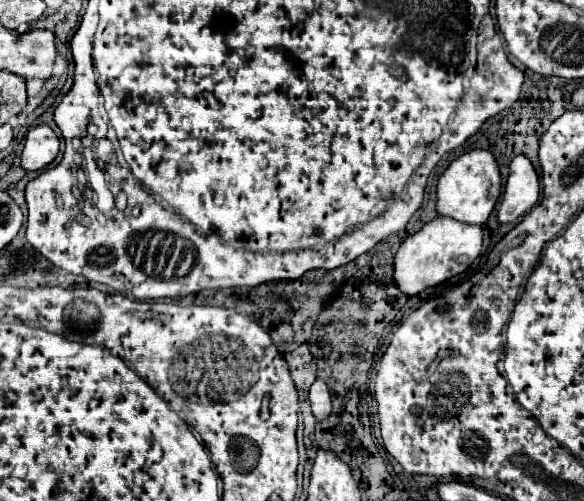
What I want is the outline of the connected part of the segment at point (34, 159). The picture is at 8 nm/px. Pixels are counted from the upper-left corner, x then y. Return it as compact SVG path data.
M38 124L26 134L26 146L22 152L22 168L36 172L48 166L60 150L60 140L48 124Z

